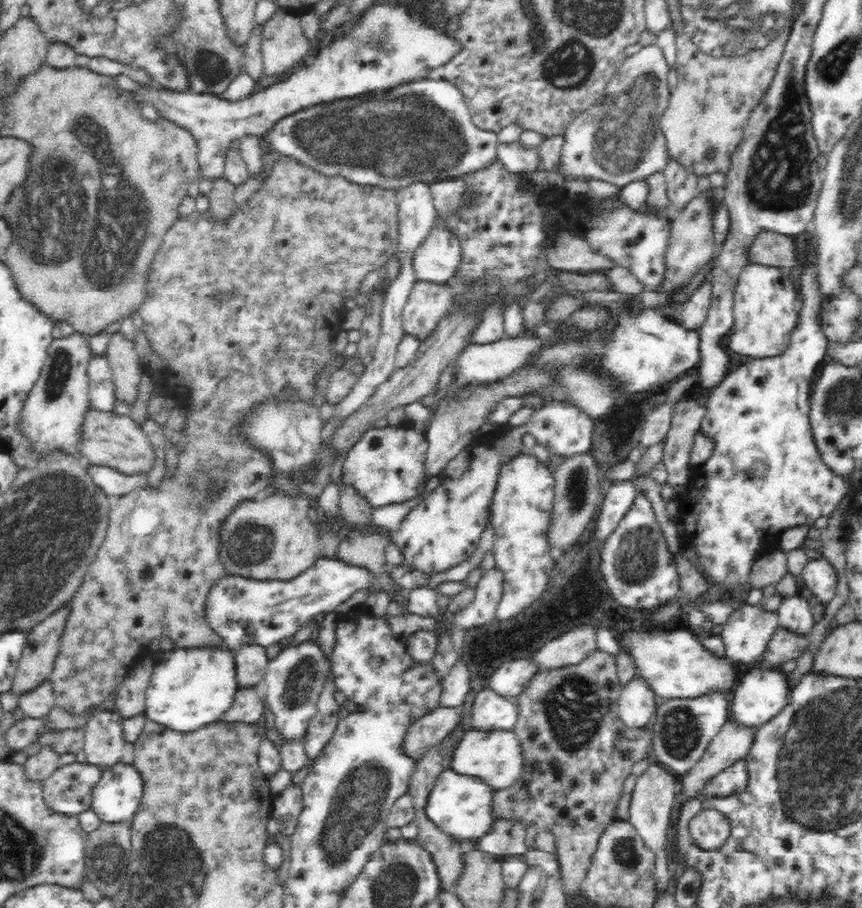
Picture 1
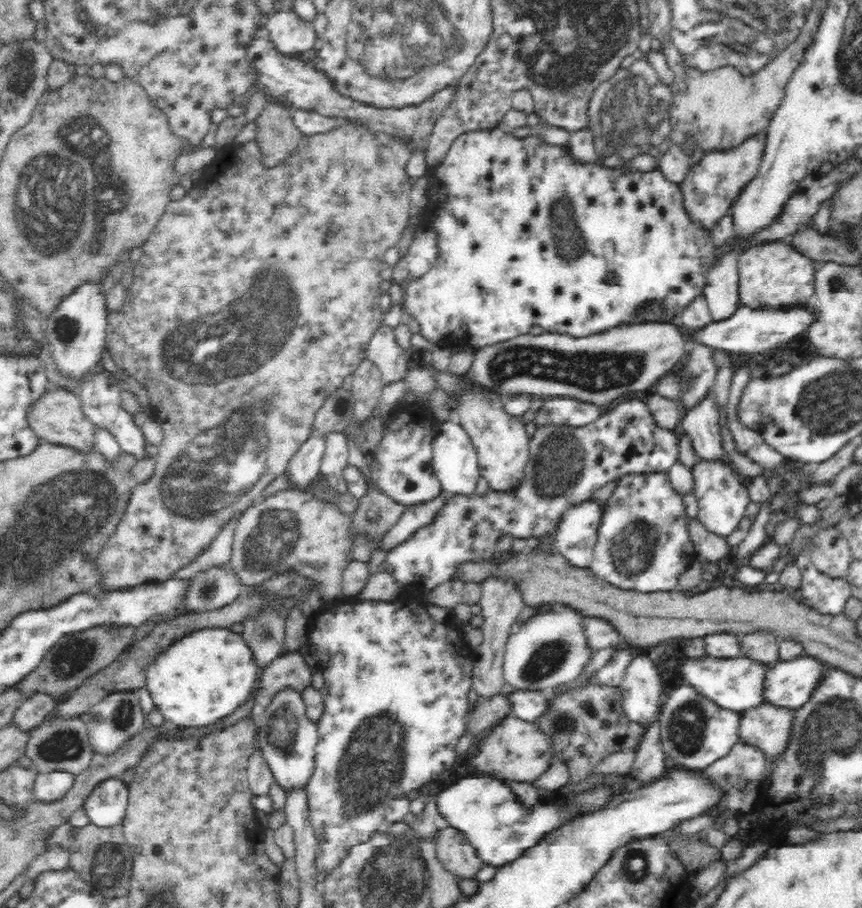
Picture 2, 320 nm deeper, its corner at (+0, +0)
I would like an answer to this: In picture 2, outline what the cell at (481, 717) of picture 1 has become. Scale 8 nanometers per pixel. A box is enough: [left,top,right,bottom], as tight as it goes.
[507,690,547,722]

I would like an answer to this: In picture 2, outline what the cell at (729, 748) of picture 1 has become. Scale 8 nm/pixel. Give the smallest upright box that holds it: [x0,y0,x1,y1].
[737,702,792,762]

